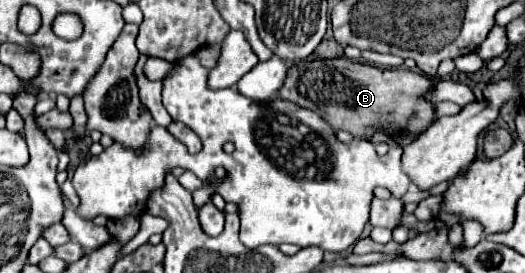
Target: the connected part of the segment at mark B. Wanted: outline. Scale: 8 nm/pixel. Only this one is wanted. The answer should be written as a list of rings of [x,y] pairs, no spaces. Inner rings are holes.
[[[349,58],[301,60],[287,70],[279,98],[317,112],[335,130],[351,132],[355,138],[371,136],[377,130],[423,132],[433,122],[433,106],[423,100],[431,80],[407,68],[377,68]]]

